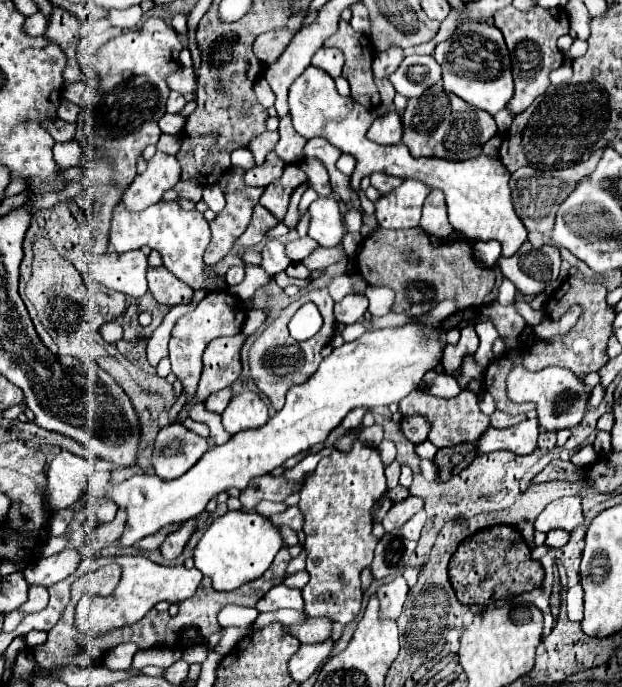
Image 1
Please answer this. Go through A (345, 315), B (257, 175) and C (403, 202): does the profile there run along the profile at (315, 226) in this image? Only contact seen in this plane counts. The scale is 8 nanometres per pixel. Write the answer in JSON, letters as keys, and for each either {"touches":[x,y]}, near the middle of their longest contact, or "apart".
{"A":"apart","B":"apart","C":"apart"}

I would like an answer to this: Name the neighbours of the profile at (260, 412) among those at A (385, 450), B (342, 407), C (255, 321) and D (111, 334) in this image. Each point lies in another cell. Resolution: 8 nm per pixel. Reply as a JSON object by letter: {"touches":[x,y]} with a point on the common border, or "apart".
{"A":"apart","B":{"touches":[249,428]},"C":"apart","D":"apart"}

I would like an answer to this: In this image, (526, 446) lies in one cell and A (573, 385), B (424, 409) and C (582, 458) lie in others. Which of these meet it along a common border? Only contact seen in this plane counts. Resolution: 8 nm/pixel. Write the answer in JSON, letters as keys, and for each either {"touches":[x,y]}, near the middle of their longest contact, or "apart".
{"A":{"touches":[538,423]},"B":{"touches":[482,433]},"C":"apart"}

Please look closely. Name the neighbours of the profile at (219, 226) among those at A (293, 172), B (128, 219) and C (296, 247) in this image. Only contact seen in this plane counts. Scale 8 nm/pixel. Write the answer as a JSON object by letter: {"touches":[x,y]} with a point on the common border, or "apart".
{"A":{"touches":[260,195]},"B":{"touches":[207,246]},"C":"apart"}

